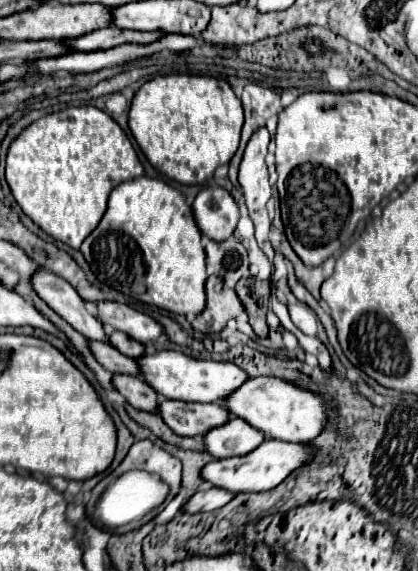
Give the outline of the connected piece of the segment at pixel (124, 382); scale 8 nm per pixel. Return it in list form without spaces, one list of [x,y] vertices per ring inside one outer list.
[[[114,375],[112,381],[114,381],[116,391],[120,391],[132,407],[148,411],[148,413],[158,413],[158,395],[150,385],[146,385],[144,379],[128,377],[128,375]]]

